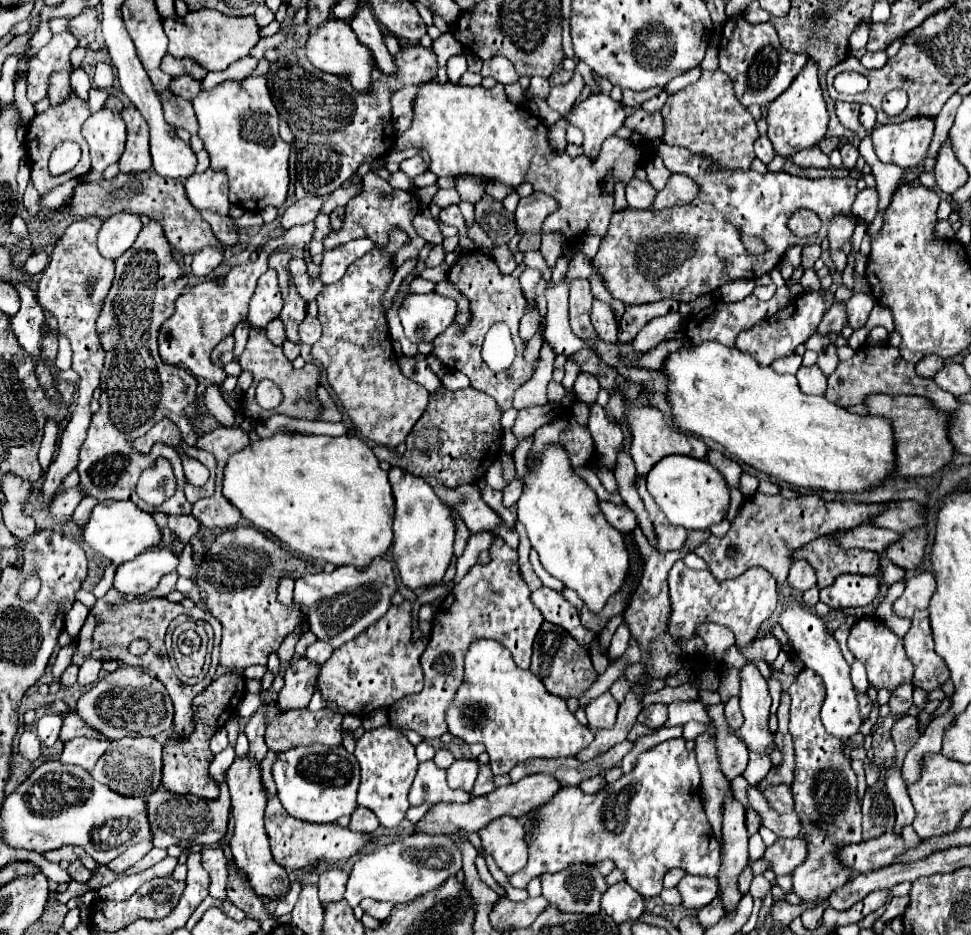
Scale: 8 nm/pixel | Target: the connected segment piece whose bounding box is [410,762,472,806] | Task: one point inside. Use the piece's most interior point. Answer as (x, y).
(430, 785)

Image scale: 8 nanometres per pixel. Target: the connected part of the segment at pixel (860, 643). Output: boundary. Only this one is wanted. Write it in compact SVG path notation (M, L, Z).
M874 616L862 618L852 626L850 638L848 638L848 648L866 666L868 682L872 686L876 686L878 690L880 688L896 690L900 686L900 682L912 682L912 662L908 660L908 656L904 652L902 640L890 628L886 628L884 622L876 620Z

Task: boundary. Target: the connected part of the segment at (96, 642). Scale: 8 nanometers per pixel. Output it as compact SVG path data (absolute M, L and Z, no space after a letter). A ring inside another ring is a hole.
M108 590L108 594L94 604L94 608L90 610L90 614L88 614L88 618L86 618L86 622L84 622L78 638L76 638L76 654L74 654L72 662L80 666L84 660L94 658L94 660L102 660L102 662L104 660L120 660L126 666L136 666L136 656L130 656L128 644L134 638L146 638L148 644L150 644L150 648L148 648L148 652L142 658L138 658L138 666L150 670L166 686L166 690L168 690L168 694L170 694L170 698L174 702L174 726L172 726L170 738L188 738L194 732L192 698L202 693L202 690L208 687L208 682L210 682L212 676L215 676L219 665L222 625L208 611L202 610L198 606L186 610L180 604L168 602L166 598L156 598L156 600L150 600L150 602L138 602L138 600L134 600L130 604L118 606L120 600L122 600L122 594L118 590ZM178 614L186 614L194 620L207 621L214 629L214 646L211 653L211 665L208 674L206 674L206 678L194 686L186 686L186 684L182 684L178 679L173 672L165 647L166 628L168 628L168 624Z

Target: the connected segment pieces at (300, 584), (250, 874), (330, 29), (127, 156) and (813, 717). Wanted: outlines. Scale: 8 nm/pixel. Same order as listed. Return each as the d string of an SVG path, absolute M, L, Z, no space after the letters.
M384 558L372 560L368 568L352 568L352 566L338 566L334 572L320 572L306 576L304 580L296 580L294 600L308 608L308 622L310 630L332 644L332 648L342 646L344 642L356 638L364 632L370 624L374 624L390 606L390 596L396 592L396 580L392 564Z
M248 756L242 760L234 760L234 764L228 768L226 784L230 788L232 816L236 820L236 830L230 840L230 848L234 852L236 866L246 876L248 884L252 886L252 890L258 896L268 898L268 900L278 900L280 896L284 896L288 892L290 880L288 880L288 872L274 862L270 844L268 844L268 836L264 830L264 808L266 808L268 800L266 800L264 786L260 784L260 766L256 762L252 762Z
M332 18L326 24L322 24L322 28L318 28L316 34L310 34L310 38L306 42L306 56L320 70L350 78L352 86L358 92L366 92L368 90L368 86L370 86L370 72L374 68L374 56L364 44L358 42L358 38L352 32L348 22Z
M124 108L122 116L128 128L128 142L118 162L120 172L134 174L134 172L150 170L152 160L150 160L150 150L148 150L148 124L144 122L144 118L140 116L136 108Z
M808 668L802 670L796 682L788 688L788 694L792 698L790 734L796 748L792 794L796 814L802 822L800 836L808 846L806 860L792 872L792 890L800 896L802 902L822 904L836 886L846 884L854 876L854 872L848 872L848 868L836 860L836 848L844 848L844 844L858 844L862 840L860 800L856 794L858 780L850 758L844 756L842 740L830 736L820 720L820 708L826 692L816 672Z

